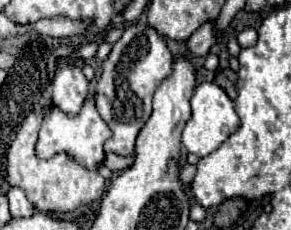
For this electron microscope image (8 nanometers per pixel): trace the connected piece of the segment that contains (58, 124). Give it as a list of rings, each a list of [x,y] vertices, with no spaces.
[[[87,98],[81,110],[75,116],[67,116],[61,112],[55,104],[51,104],[51,112],[47,112],[41,132],[39,132],[39,142],[37,142],[37,156],[39,158],[51,158],[55,154],[69,154],[77,164],[89,168],[89,170],[99,170],[99,166],[105,160],[105,150],[103,144],[111,138],[111,130],[105,124],[105,120],[99,116],[95,108],[95,100]]]

